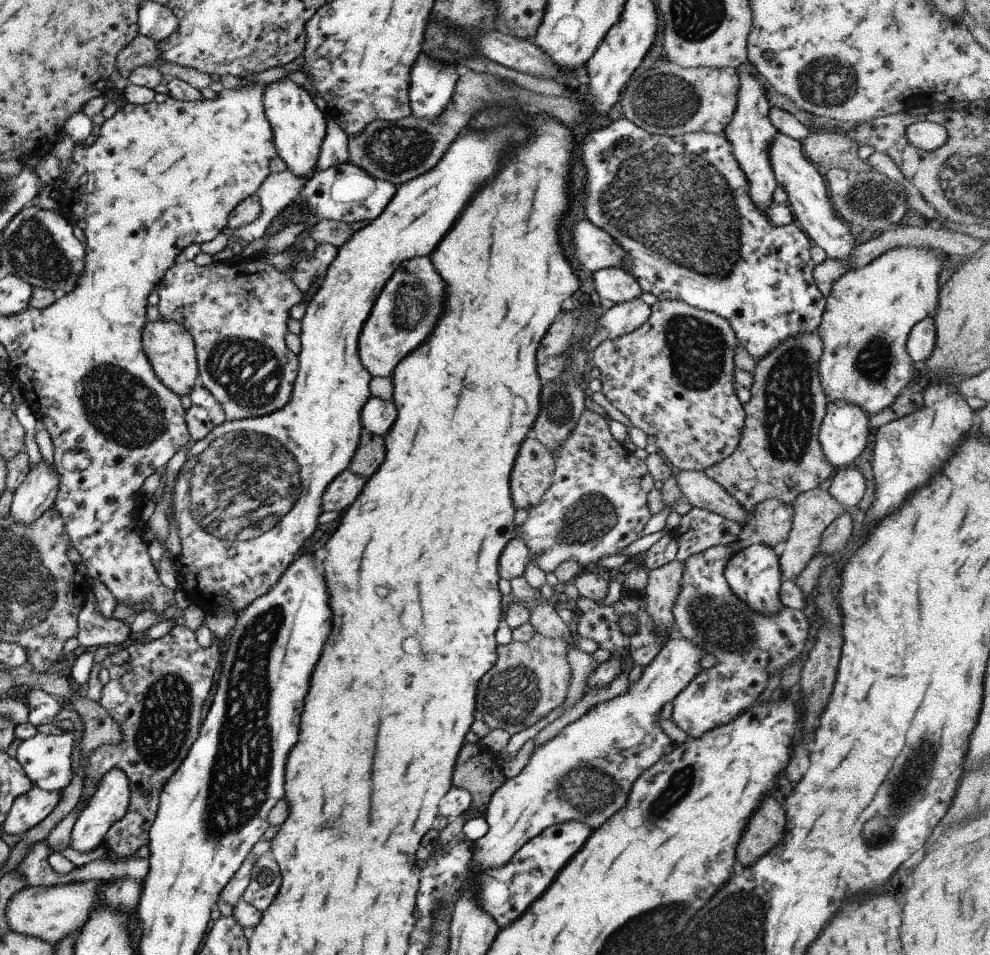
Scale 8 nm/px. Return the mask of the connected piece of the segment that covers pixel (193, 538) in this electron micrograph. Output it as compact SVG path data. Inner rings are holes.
M517 124L493 128L491 132L471 132L465 138L455 140L433 170L401 184L381 214L353 231L337 249L321 284L307 300L305 313L300 319L298 369L285 406L260 417L225 420L189 448L173 488L173 516L181 552L172 558L172 562L177 586L185 591L190 604L199 606L205 615L219 608L230 608L235 613L244 609L277 582L297 550L303 549L303 542L317 528L323 491L333 478L348 468L358 447L362 429L359 415L370 397L368 384L371 376L360 363L357 341L381 286L389 280L399 262L413 256L427 256L437 246L475 190L495 174L503 150L511 142L523 142L525 138L527 130ZM239 431L254 432L280 442L298 464L301 492L291 510L273 528L255 538L227 541L206 533L190 515L190 510L193 502L195 514L195 506L201 504L203 498L215 502L215 496L205 496L209 492L205 486L213 482L211 478L223 476L231 462L229 458L233 450L215 456L209 445L224 434ZM193 466L195 474L191 476Z

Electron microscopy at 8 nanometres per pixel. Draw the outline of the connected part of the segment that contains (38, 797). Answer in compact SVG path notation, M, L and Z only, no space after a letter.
M31 785L31 788L26 793L20 794L17 798L13 799L1 829L6 834L21 837L26 830L29 830L32 826L40 823L51 812L51 810L55 808L61 794L62 791L59 789L46 791L45 789Z

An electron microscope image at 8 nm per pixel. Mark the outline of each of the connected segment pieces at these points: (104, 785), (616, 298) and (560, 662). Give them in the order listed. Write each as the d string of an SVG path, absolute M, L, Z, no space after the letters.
M110 768L96 784L95 792L88 798L85 809L82 810L70 832L69 847L77 852L89 852L101 844L109 827L119 820L126 811L129 800L129 781L122 770Z
M609 267L592 274L596 296L601 300L611 300L613 304L632 301L641 293L641 287L625 269Z
M535 633L528 642L510 641L496 645L496 659L476 686L474 708L487 728L501 729L510 735L535 724L557 708L566 697L570 666L566 659L569 645Z

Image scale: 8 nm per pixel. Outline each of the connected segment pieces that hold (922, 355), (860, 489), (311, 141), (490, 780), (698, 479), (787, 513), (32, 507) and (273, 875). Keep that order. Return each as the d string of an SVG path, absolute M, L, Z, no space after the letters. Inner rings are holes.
M925 317L911 327L906 338L906 351L909 358L917 366L923 365L933 352L936 341L934 318Z
M843 468L832 475L827 492L840 502L844 510L855 506L864 492L864 479L857 468Z
M288 77L275 79L264 86L262 107L263 114L270 124L276 156L288 166L289 172L298 177L309 176L326 133L324 112L317 109L312 97L301 85L293 83Z
M479 740L465 742L457 753L450 781L453 787L465 789L470 794L471 802L466 810L470 818L483 818L490 796L505 781L498 759Z
M703 471L674 472L677 488L685 502L707 512L738 522L741 526L751 518L738 502Z
M779 499L762 500L753 514L754 531L764 545L773 548L785 542L792 525L792 505Z
M41 462L36 468L30 468L25 480L12 493L12 501L9 516L13 517L19 524L27 526L35 522L46 510L52 508L58 491L58 474L53 468Z
M268 854L258 856L250 870L250 879L241 895L241 900L262 913L279 890L281 875L278 864Z

